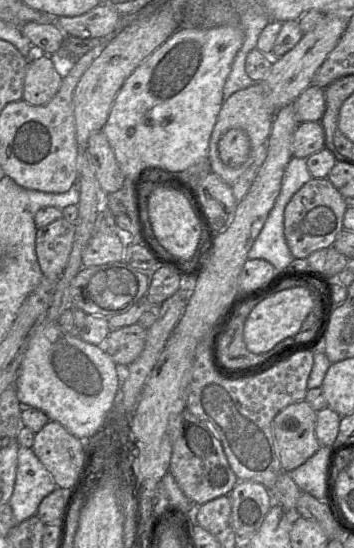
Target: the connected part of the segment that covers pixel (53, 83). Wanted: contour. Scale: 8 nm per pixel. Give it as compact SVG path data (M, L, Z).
M50 56L35 59L27 65L22 100L33 106L45 105L56 95L61 82Z

